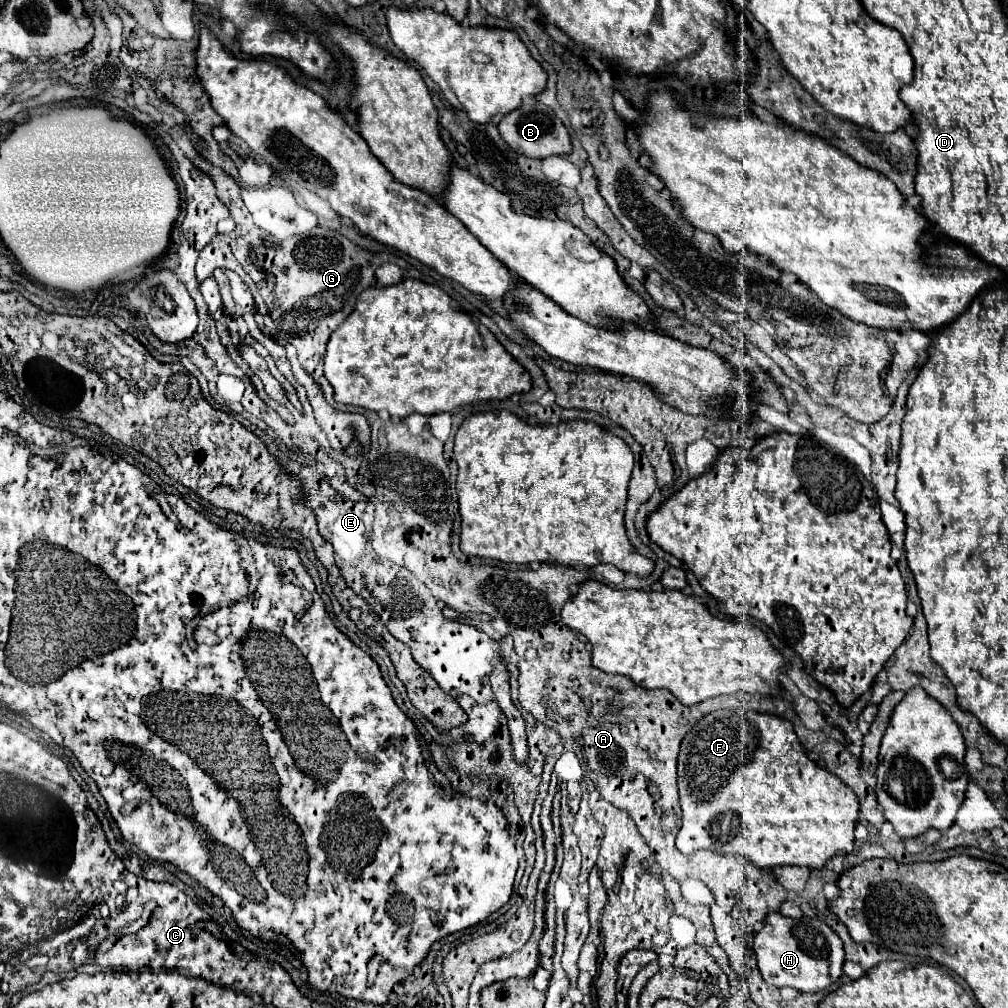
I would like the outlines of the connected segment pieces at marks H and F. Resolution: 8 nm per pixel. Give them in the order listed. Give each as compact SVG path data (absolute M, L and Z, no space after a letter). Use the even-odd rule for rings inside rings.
M771 912L767 914L763 928L755 934L753 948L763 980L777 988L797 984L791 988L799 992L817 992L831 986L843 974L845 952L841 938L817 918L787 918L779 912Z
M749 708L705 714L681 742L677 786L683 818L675 846L683 854L703 848L719 854L745 854L757 868L771 870L785 864L823 868L831 856L853 850L853 830L859 816L855 792L807 758L793 724L781 716Z

